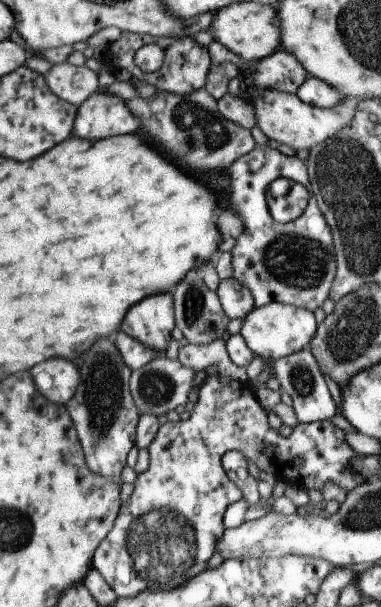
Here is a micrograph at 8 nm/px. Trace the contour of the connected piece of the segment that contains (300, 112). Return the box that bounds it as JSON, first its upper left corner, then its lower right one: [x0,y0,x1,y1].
[250,90,358,150]

